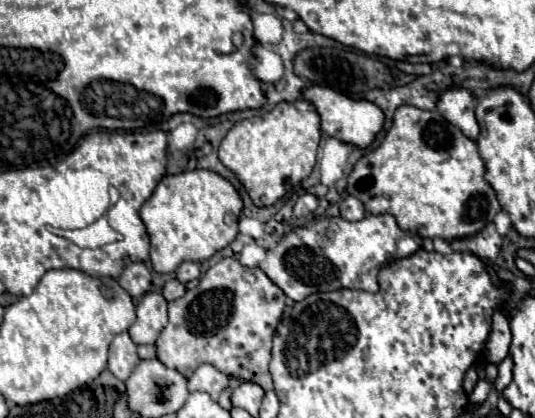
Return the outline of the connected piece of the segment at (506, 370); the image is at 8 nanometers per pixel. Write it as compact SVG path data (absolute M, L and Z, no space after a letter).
M507 355L507 357L499 363L499 375L497 375L497 379L495 379L497 391L501 393L501 391L511 383L511 379L513 379L513 359Z

